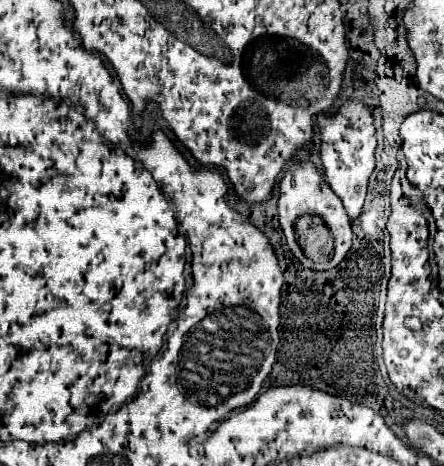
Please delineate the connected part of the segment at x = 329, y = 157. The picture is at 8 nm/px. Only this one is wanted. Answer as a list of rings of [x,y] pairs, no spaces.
[[[347,101],[337,115],[319,119],[321,131],[321,161],[325,167],[325,177],[335,195],[343,201],[343,207],[349,219],[357,219],[363,211],[363,199],[367,191],[369,175],[375,167],[375,127],[371,119],[371,111],[359,101]]]

